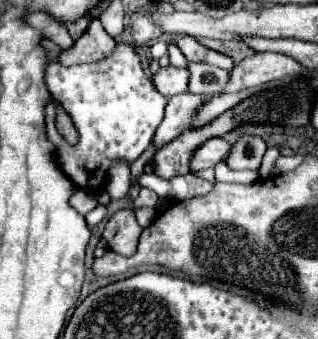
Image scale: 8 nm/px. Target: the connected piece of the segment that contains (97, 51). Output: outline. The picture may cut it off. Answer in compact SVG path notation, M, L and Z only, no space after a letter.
M94 17L84 31L84 35L74 41L70 49L62 49L58 55L58 63L64 67L78 65L78 63L90 63L100 61L106 53L114 49L114 39L104 31L100 21Z

